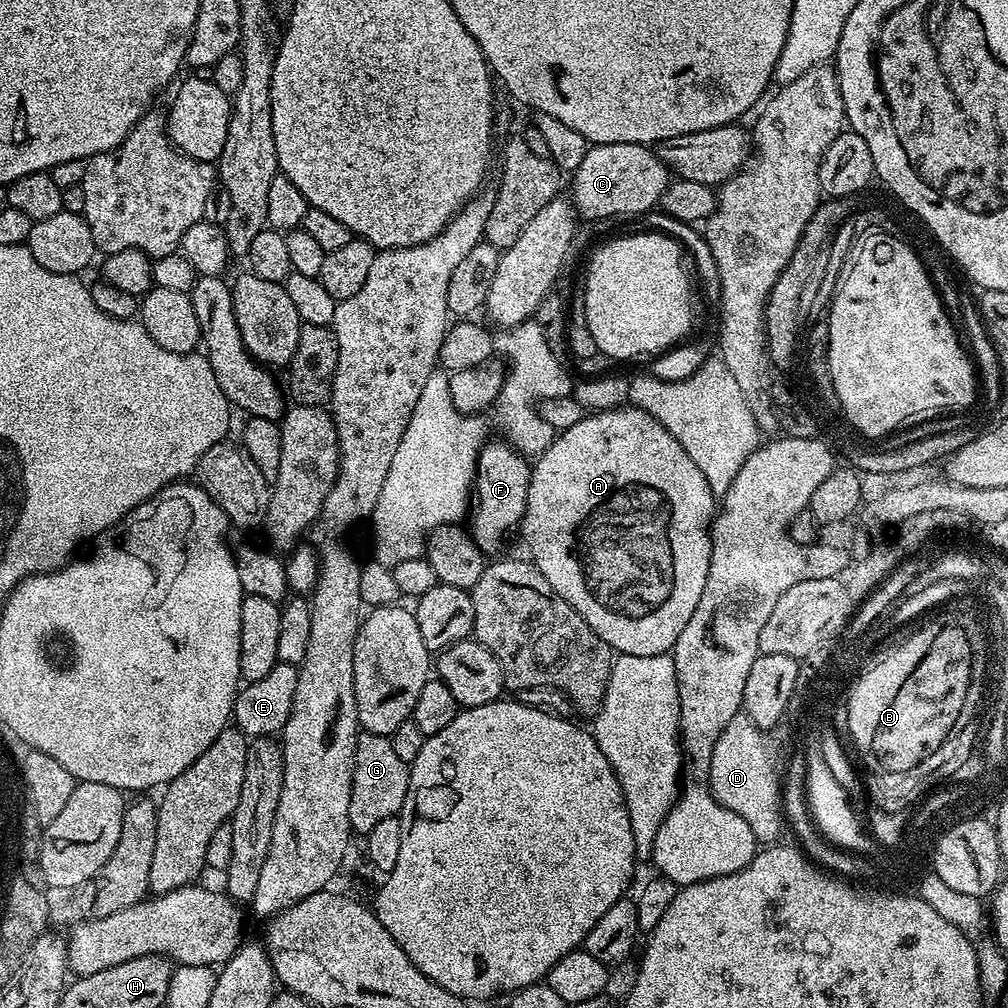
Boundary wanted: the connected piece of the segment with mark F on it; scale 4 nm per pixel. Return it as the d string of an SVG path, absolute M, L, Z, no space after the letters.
M492 438L481 448L480 457L476 460L474 507L470 512L470 520L472 516L470 531L476 545L485 554L496 554L492 552L499 550L500 543L508 536L508 531L511 528L521 527L531 477L532 464L529 457L512 447L507 440Z

